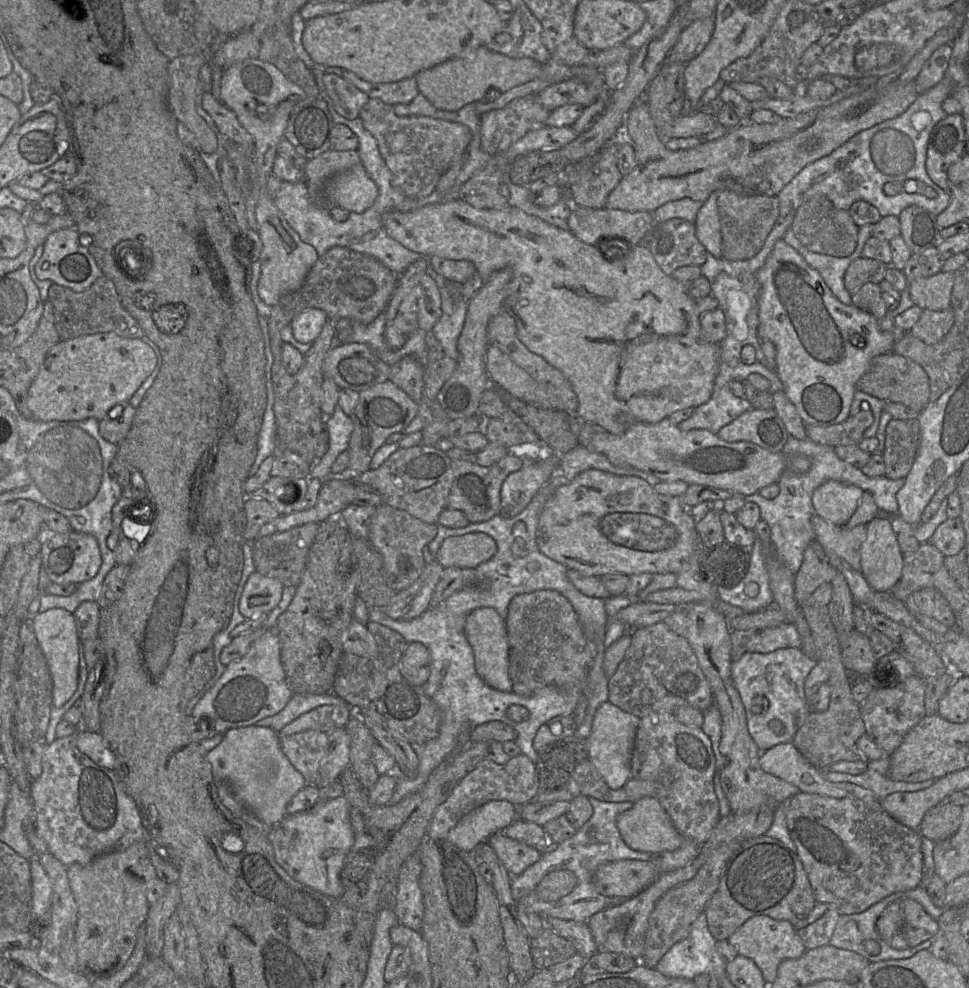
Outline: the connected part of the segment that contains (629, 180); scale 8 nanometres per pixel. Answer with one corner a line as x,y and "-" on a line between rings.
914,81
889,90
877,90
874,86
870,86
832,105
815,108
792,118
782,118
778,123
743,122
718,139
702,141
694,148
678,151
669,150
665,146
665,139
659,135
647,103
640,100
626,115
623,132
624,138
633,145
636,166
630,174
622,177
609,194
605,208
629,212
654,212
670,201
683,198
705,203
712,192
722,190
730,190
744,196
777,196
808,164
829,155
858,132
899,116
917,97

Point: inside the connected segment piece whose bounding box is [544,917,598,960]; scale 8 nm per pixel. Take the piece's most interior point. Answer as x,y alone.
579,934

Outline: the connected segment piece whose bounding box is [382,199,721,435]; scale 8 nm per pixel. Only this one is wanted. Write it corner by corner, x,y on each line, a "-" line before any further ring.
461,199
429,204
409,212
388,211
382,215
382,224
391,238
423,257
439,256
455,261
472,262
481,284
487,281
494,272
505,267
511,268
513,277
507,288
503,310
515,320
517,338
521,343
530,352
543,357
550,365
561,371
569,381
578,398
576,417
579,420
594,424
610,434
621,435
634,423
655,424
676,411
696,408
710,399
720,366
720,345
702,339
700,327
702,314
698,312
695,300
678,281
660,269
647,246
638,244
631,250
627,250
627,243
618,242
609,250
601,251
605,242
600,243
599,247
586,244
571,231
551,225
519,208
505,206
500,209
477,209

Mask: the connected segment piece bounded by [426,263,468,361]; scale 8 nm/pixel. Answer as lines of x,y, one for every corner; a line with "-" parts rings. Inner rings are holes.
429,263
426,274
429,274
435,280
439,291
441,290
442,313
431,333
440,343
444,355
457,361
459,357
457,341
464,325
468,299
465,297
458,299
449,297
447,289
443,287
447,280
436,275

